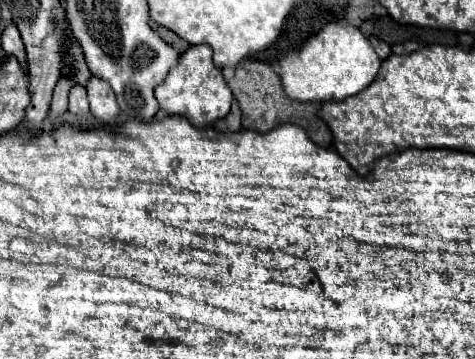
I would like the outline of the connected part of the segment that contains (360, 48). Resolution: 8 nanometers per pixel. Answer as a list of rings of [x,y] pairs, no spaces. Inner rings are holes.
[[[329,23],[317,35],[313,35],[299,51],[285,53],[279,61],[279,67],[285,93],[291,99],[327,103],[343,101],[367,89],[381,69],[381,59],[357,27]]]

